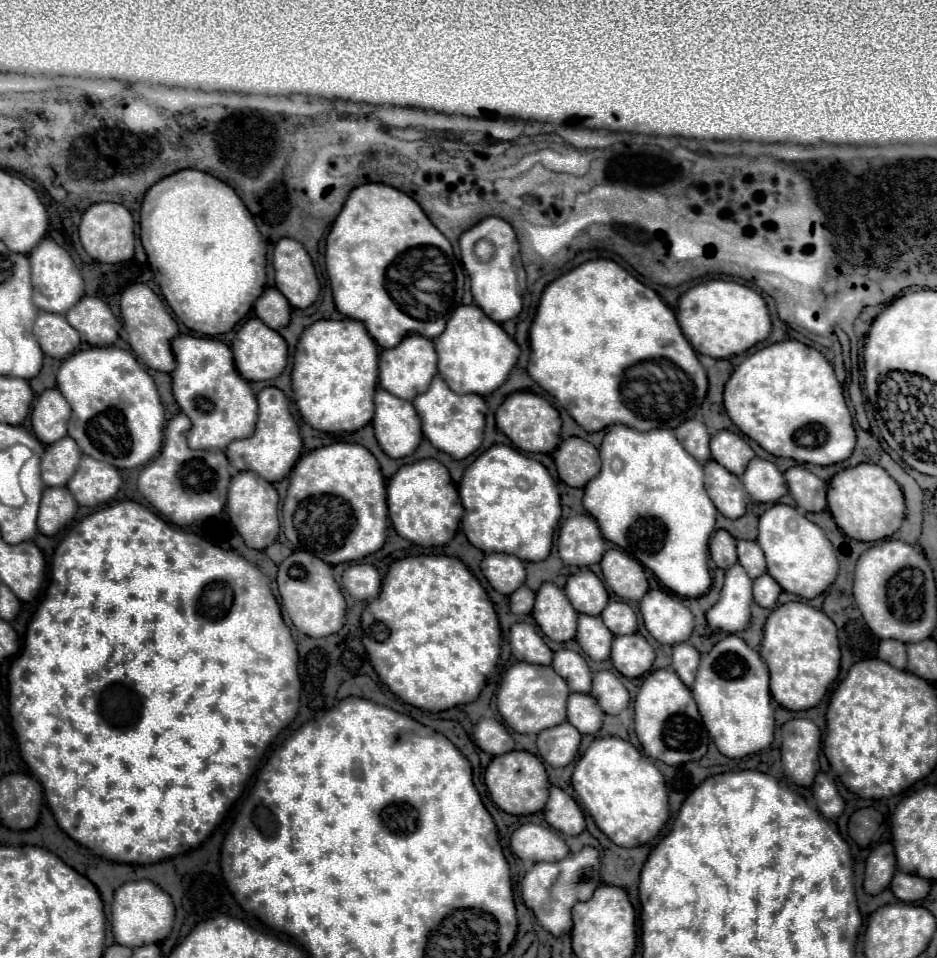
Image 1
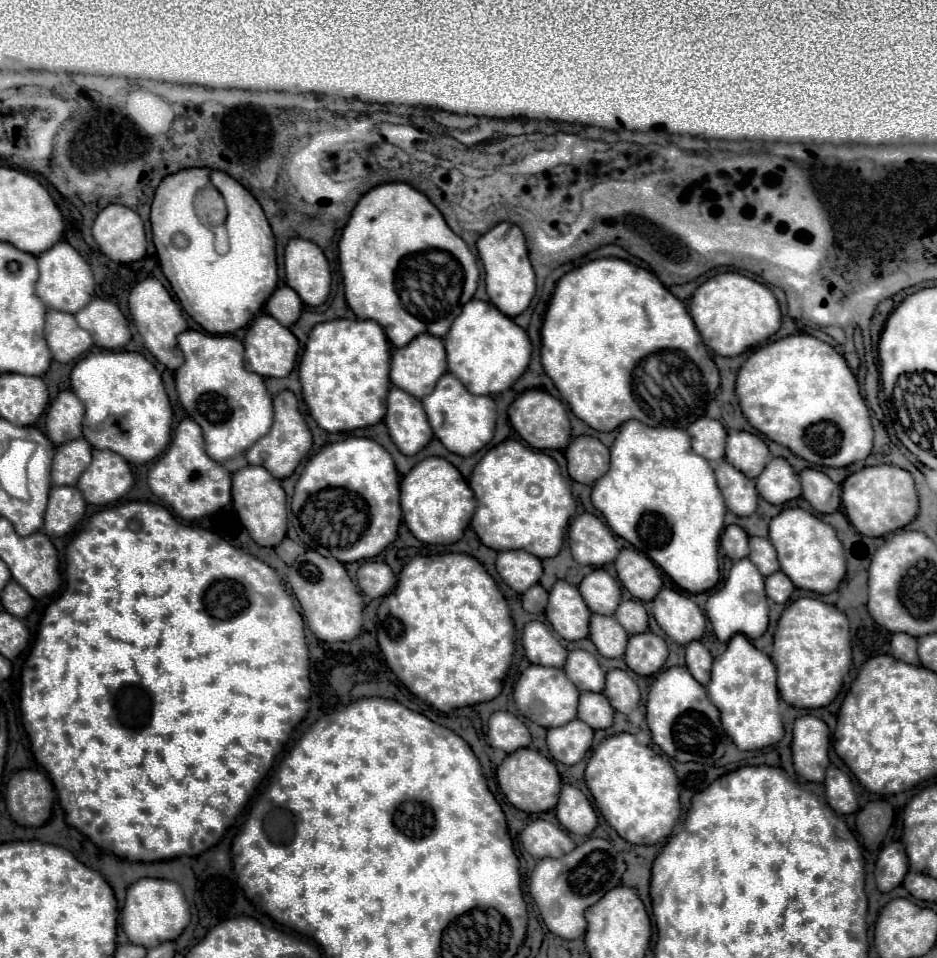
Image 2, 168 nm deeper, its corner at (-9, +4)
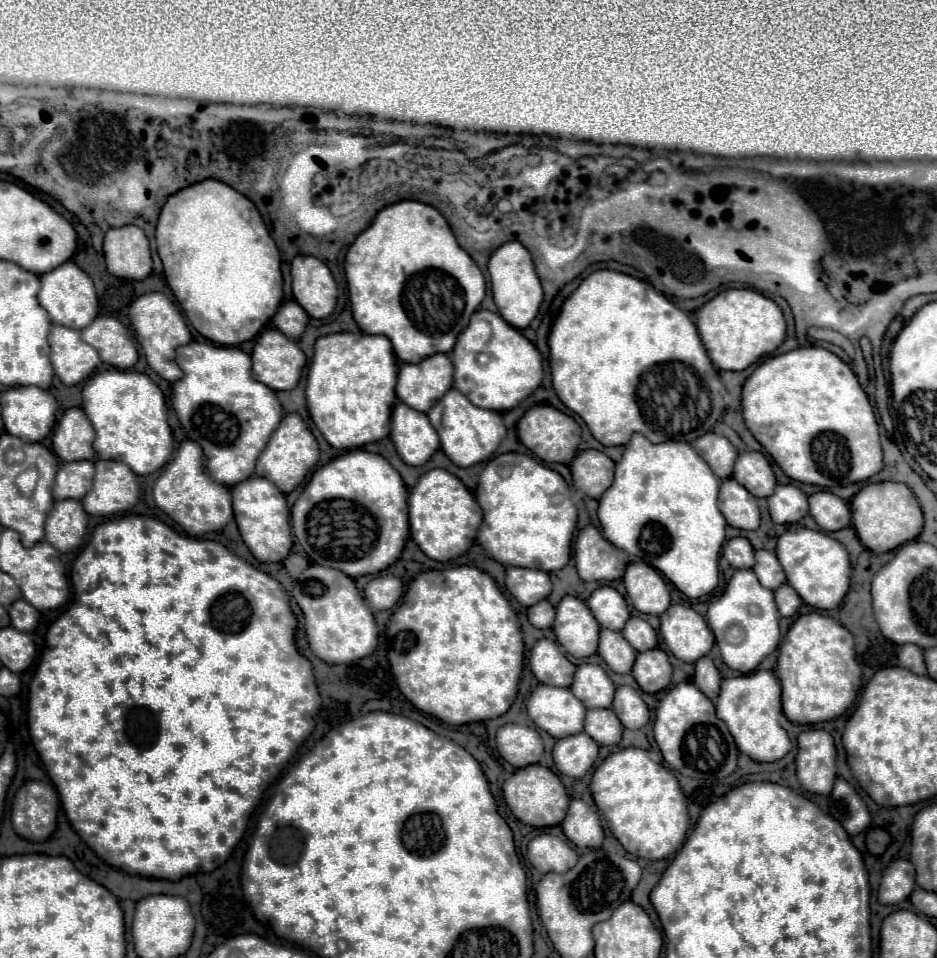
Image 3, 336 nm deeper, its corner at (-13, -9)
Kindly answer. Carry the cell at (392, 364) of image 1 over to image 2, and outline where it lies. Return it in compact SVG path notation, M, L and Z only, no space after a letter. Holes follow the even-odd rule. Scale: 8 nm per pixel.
M419 334L417 338L413 338L413 342L409 342L403 348L395 348L393 350L393 360L391 360L391 382L393 386L413 394L415 398L423 398L425 394L433 392L433 386L437 384L437 380L447 372L447 358L445 358L445 348L443 348L443 340L431 334Z

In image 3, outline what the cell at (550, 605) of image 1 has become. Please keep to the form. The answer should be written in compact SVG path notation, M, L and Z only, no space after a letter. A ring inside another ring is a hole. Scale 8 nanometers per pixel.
M563 597L557 605L557 617L553 623L557 641L573 657L589 657L597 651L599 623L595 621L589 607L577 597Z

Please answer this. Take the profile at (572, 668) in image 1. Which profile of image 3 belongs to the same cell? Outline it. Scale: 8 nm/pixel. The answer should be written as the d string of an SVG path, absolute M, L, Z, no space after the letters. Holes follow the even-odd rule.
M587 663L577 667L571 691L573 695L577 695L577 699L583 701L587 709L597 709L597 707L611 707L615 685L599 665Z

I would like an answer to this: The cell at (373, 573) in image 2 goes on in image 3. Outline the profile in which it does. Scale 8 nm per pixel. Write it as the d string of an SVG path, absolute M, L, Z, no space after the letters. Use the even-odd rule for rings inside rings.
M381 575L367 583L365 587L365 599L375 611L391 609L399 597L403 595L403 585L393 575Z

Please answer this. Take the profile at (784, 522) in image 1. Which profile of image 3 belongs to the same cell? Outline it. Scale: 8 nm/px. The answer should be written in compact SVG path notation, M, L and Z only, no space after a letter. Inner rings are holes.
M805 527L797 531L785 531L777 541L777 559L785 569L789 585L811 607L837 609L845 593L849 591L849 575L851 575L849 553L839 541L821 531Z

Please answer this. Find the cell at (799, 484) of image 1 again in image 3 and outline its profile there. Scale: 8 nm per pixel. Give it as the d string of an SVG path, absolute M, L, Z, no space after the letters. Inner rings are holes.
M829 491L813 493L809 497L809 507L811 507L811 515L813 515L815 523L823 531L839 531L843 527L849 527L849 523L851 523L849 505L841 497L833 495Z

